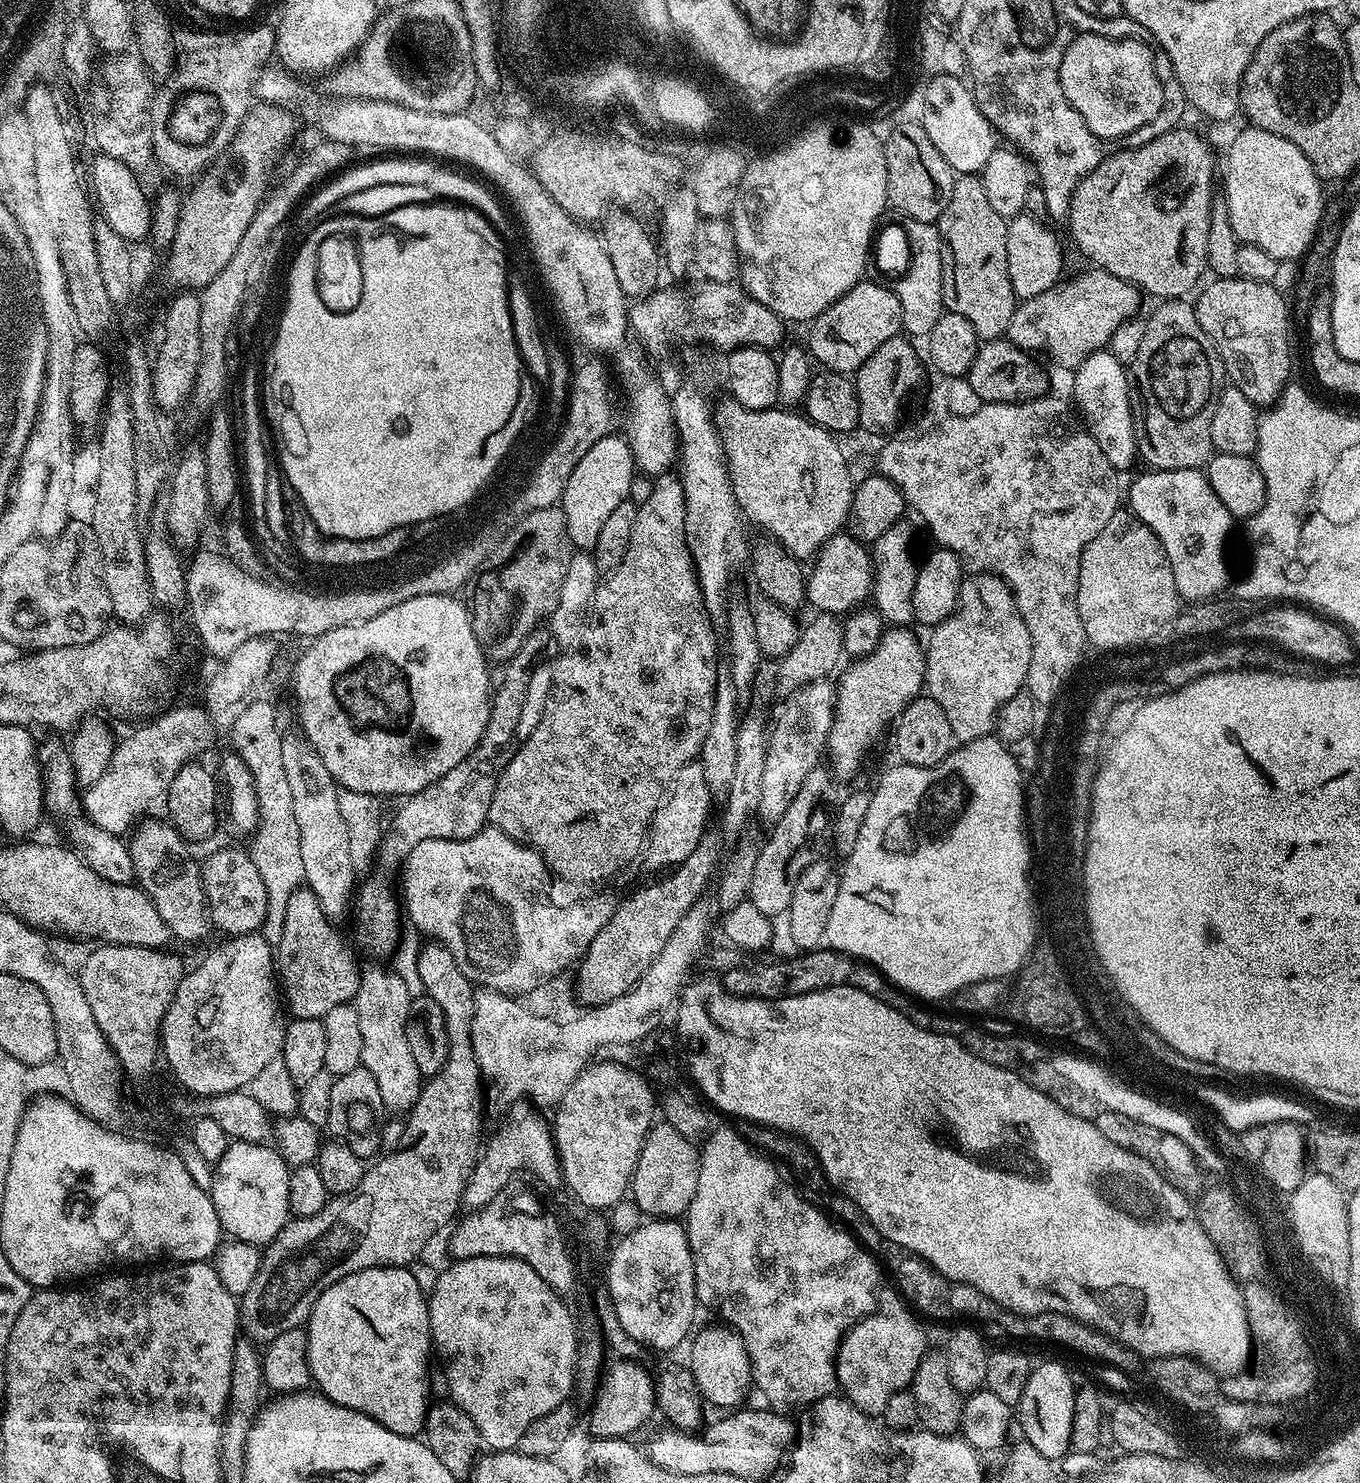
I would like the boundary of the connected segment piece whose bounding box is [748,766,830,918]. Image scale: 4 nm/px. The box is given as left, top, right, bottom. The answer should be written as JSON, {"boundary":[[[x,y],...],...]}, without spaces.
{"boundary":[[[827,767],[811,768],[806,774],[806,782],[802,782],[798,794],[790,802],[784,817],[775,821],[773,828],[776,829],[769,834],[768,841],[759,845],[748,896],[752,904],[768,917],[783,917],[787,913],[794,894],[796,880],[806,863],[804,847],[808,844],[808,827],[812,824],[812,811],[815,810],[820,795],[827,790],[828,780],[830,781],[830,772]]]}

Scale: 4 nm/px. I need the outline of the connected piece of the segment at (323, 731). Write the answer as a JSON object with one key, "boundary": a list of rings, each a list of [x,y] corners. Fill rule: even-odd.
{"boundary":[[[452,594],[429,595],[401,601],[398,606],[390,606],[390,610],[369,620],[323,632],[321,636],[315,637],[309,643],[312,645],[301,654],[300,661],[292,672],[296,700],[300,703],[300,724],[308,735],[304,735],[307,743],[322,758],[322,762],[341,789],[379,798],[407,798],[413,792],[420,792],[438,778],[442,778],[442,774],[454,770],[454,766],[461,764],[476,749],[476,743],[482,738],[492,714],[487,676],[490,664],[472,629],[469,609],[467,612],[454,597],[456,596]],[[398,668],[404,668],[408,704],[414,708],[416,720],[412,722],[412,730],[436,730],[436,754],[432,754],[430,758],[430,768],[410,768],[406,750],[404,758],[398,758],[398,762],[388,762],[386,766],[374,766],[372,760],[372,728],[376,704],[374,700],[384,698],[384,676],[388,680],[390,670],[392,684],[398,684]]]}

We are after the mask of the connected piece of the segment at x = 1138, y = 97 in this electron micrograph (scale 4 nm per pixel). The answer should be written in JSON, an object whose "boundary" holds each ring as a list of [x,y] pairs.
{"boundary":[[[1081,33],[1075,35],[1068,46],[1059,72],[1063,92],[1072,108],[1082,114],[1084,124],[1090,127],[1097,139],[1121,139],[1144,125],[1155,123],[1165,109],[1158,64],[1156,68],[1154,56],[1146,45],[1145,41],[1110,39],[1099,33]]]}

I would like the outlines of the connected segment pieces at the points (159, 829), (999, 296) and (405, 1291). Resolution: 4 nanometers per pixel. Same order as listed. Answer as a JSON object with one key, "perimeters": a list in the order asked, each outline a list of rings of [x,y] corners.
{"perimeters":[[[[150,818],[141,819],[131,842],[128,842],[128,858],[131,858],[134,872],[137,876],[139,887],[151,898],[158,914],[173,932],[173,937],[179,941],[192,942],[206,937],[212,931],[211,916],[208,913],[207,900],[205,898],[204,884],[200,880],[199,873],[194,871],[188,876],[188,888],[182,890],[176,888],[168,890],[167,884],[162,880],[155,880],[154,876],[163,868],[164,860],[170,852],[178,852],[184,846],[179,832],[168,823]]],[[[960,174],[953,179],[952,197],[940,215],[940,235],[944,237],[944,307],[962,314],[974,326],[981,341],[1001,339],[1007,333],[1018,303],[1007,265],[1007,219],[1001,217],[986,196],[986,187],[976,174]]],[[[404,1266],[367,1268],[334,1282],[320,1295],[318,1302],[312,1307],[312,1314],[308,1317],[306,1331],[308,1333],[308,1370],[315,1387],[323,1395],[329,1396],[335,1404],[365,1412],[367,1416],[374,1418],[394,1434],[415,1437],[417,1434],[423,1433],[424,1421],[430,1411],[430,1405],[428,1405],[428,1348],[430,1352],[430,1333],[428,1330],[428,1302],[425,1289],[424,1292],[420,1289],[420,1284],[416,1281],[415,1274],[408,1271],[412,1270]]]]}

